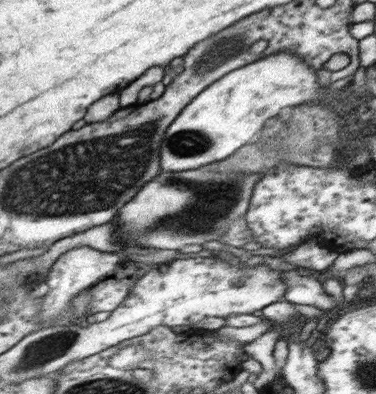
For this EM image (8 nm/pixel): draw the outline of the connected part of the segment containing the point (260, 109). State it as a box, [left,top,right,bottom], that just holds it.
[159,51,326,171]

